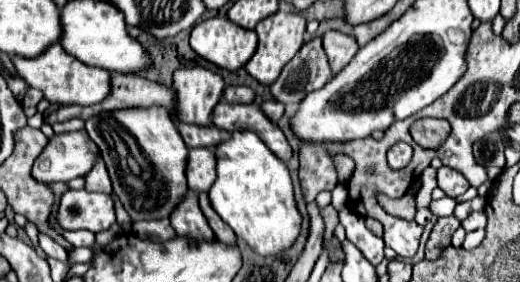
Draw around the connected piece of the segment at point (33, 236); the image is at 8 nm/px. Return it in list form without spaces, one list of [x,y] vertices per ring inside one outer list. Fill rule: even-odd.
[[[28,221],[24,230],[26,233],[28,233],[28,236],[33,243],[33,247],[36,253],[38,253],[38,255],[40,255],[42,258],[46,259],[47,255],[44,253],[44,251],[42,251],[42,249],[40,248],[38,244],[39,231],[37,230],[36,226],[32,222]]]

